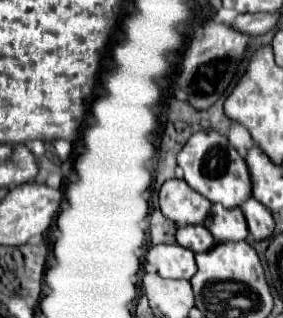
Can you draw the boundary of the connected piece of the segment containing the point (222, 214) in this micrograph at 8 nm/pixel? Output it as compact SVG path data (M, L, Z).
M220 204L212 206L208 230L216 238L216 242L240 242L248 238L248 226L240 208L224 208Z

